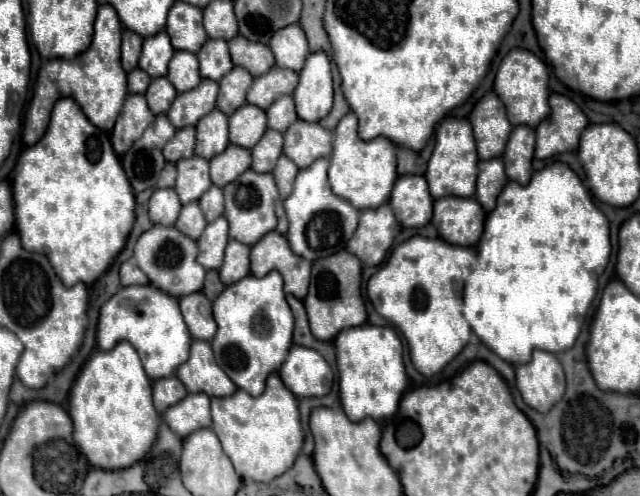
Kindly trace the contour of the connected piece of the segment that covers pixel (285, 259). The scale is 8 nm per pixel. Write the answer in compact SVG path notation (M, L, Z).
M268 232L262 240L258 240L258 244L252 246L250 262L254 276L266 276L268 272L278 270L284 276L286 294L292 294L298 300L306 296L310 282L310 262L302 256L296 256L280 232Z

